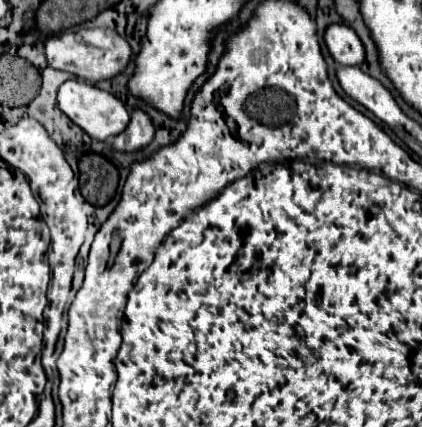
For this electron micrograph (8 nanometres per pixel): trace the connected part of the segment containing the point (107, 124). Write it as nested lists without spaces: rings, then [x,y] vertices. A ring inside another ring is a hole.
[[[66,80],[60,90],[58,90],[58,108],[76,124],[80,126],[90,138],[94,140],[108,140],[120,132],[126,130],[128,122],[130,122],[130,114],[126,110],[126,106],[112,94],[108,94],[106,90],[100,90],[88,82],[80,82],[80,80]]]

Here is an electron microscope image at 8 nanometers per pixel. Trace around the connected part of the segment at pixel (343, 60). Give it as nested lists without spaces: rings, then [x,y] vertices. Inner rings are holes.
[[[346,24],[328,26],[324,40],[334,60],[338,60],[338,64],[342,66],[360,66],[366,60],[364,44],[356,36],[356,32],[352,32],[352,28]]]

